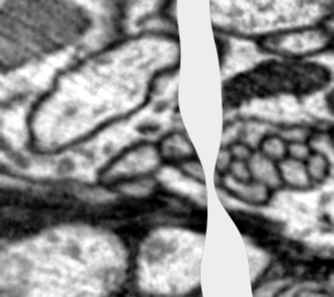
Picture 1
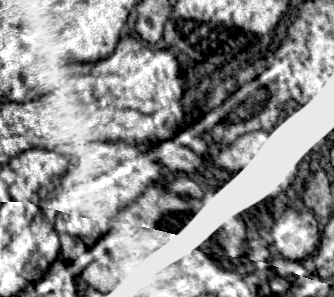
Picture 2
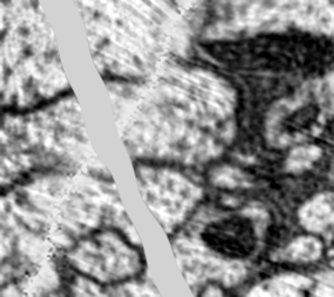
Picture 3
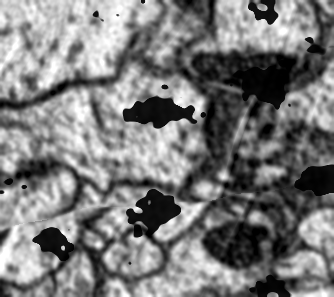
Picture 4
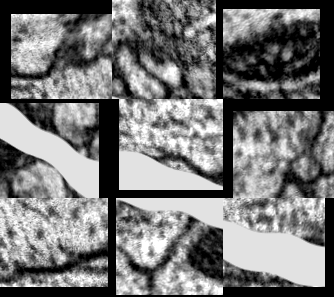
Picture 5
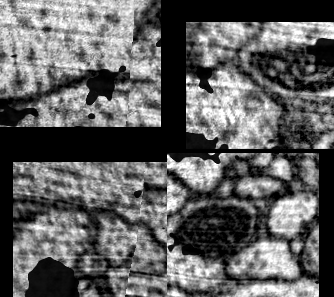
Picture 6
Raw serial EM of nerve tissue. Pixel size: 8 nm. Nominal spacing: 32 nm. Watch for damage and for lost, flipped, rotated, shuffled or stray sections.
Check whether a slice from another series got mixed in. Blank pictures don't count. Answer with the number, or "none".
1

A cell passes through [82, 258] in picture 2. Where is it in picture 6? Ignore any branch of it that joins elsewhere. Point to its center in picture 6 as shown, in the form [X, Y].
[92, 264]

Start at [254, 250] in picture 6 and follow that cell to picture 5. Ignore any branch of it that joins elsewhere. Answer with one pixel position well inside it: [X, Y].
[47, 183]

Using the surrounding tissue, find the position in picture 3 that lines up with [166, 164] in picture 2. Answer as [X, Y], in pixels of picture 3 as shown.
[208, 185]

